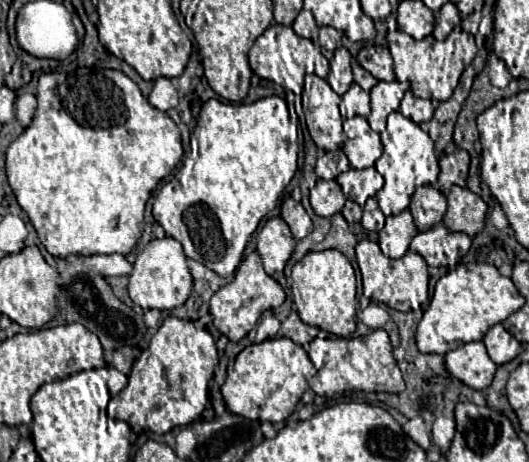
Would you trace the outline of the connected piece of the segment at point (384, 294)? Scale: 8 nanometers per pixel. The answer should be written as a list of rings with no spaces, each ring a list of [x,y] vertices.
[[[362,240],[356,244],[356,260],[362,272],[364,296],[376,302],[384,302],[388,308],[410,312],[418,310],[424,300],[428,300],[428,268],[426,260],[416,252],[406,252],[402,258],[392,260],[382,254],[380,246],[370,240]]]

